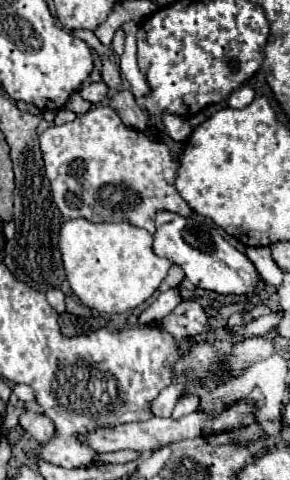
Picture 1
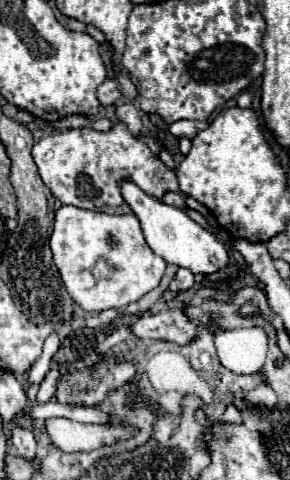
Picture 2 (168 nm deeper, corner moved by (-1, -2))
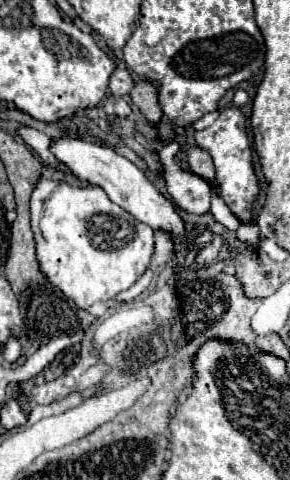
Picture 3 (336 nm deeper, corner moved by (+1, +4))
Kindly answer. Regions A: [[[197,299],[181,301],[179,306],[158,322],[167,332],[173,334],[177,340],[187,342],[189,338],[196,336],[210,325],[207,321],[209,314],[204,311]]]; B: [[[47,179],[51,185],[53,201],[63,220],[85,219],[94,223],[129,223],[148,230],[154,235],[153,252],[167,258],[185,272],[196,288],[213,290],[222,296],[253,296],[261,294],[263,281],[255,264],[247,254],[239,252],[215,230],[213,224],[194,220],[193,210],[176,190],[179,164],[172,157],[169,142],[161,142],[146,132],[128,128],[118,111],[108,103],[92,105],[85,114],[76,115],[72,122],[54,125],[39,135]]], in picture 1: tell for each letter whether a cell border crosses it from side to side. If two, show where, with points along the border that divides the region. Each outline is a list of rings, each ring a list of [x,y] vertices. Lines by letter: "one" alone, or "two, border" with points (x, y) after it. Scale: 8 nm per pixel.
A: one
B: two, border (191, 218), (172, 211), (160, 210), (154, 217), (154, 235)

